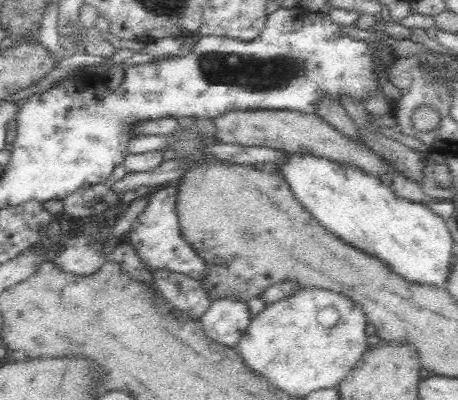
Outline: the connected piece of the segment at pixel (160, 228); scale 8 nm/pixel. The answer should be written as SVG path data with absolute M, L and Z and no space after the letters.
M166 184L155 190L144 211L132 223L127 235L130 244L150 270L166 269L200 281L208 274L207 266L201 256L195 253L195 248L181 234L177 210L175 210L177 207L177 188L175 184Z

